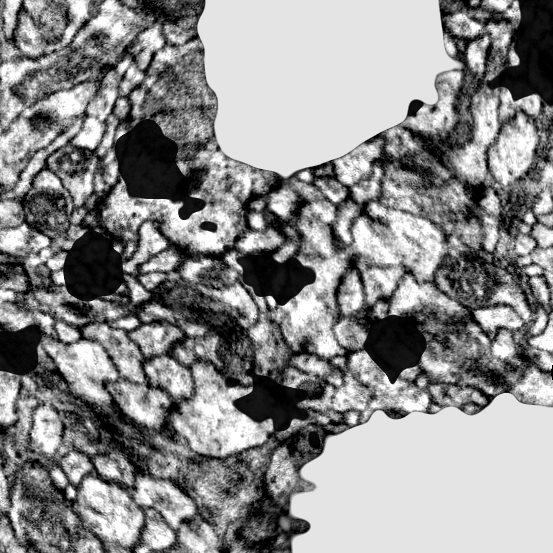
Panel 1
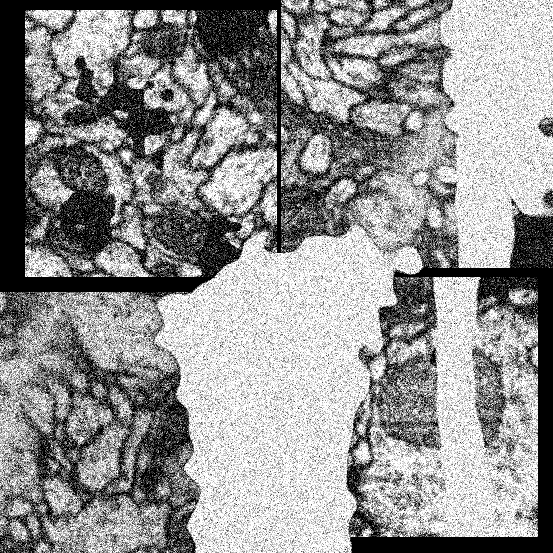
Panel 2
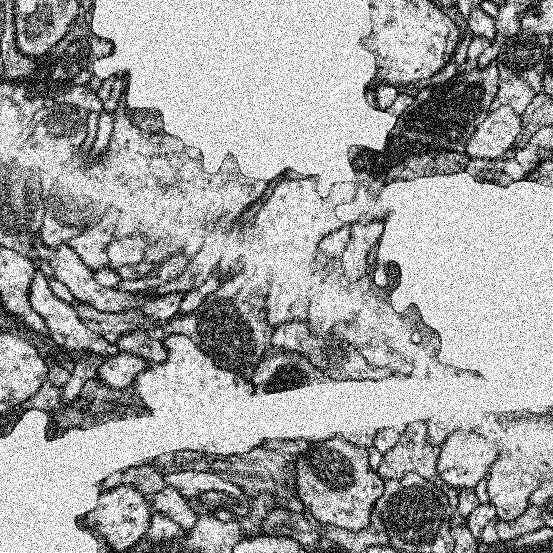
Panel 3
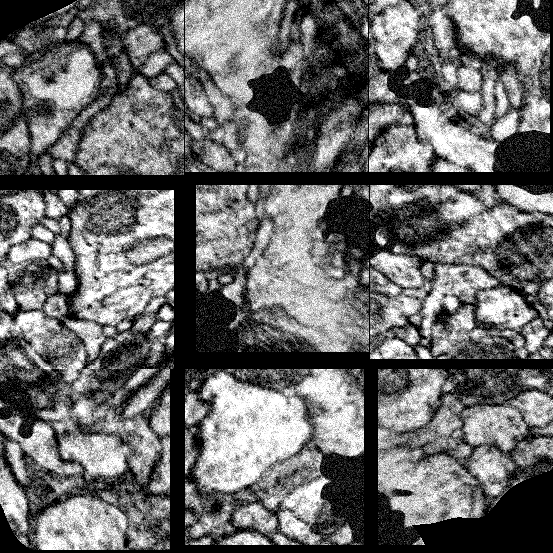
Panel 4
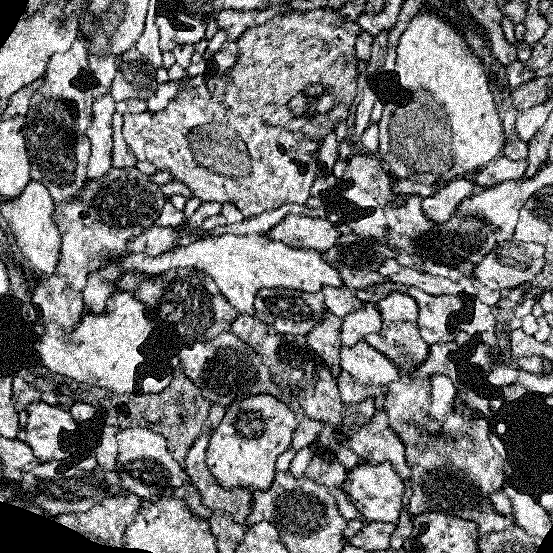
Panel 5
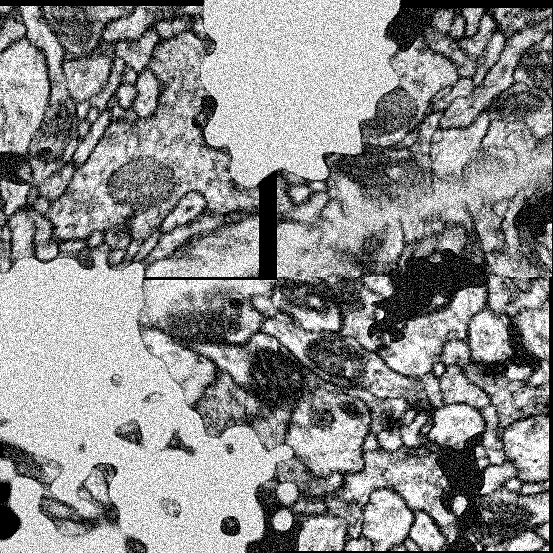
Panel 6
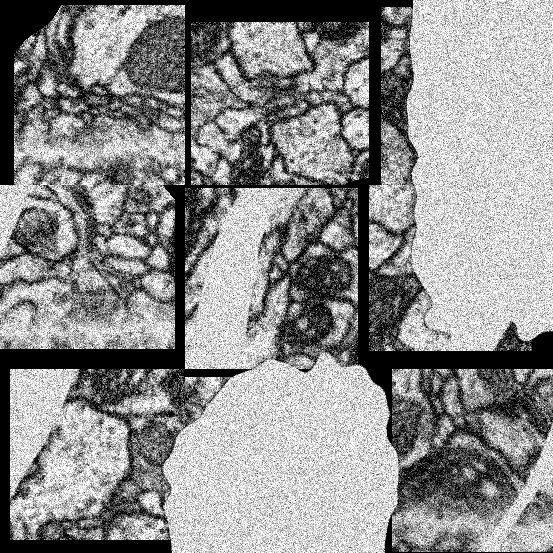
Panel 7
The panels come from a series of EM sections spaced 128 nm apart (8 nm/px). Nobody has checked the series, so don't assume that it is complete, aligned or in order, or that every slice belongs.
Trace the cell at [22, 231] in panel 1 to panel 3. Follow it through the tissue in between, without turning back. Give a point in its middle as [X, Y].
[63, 261]

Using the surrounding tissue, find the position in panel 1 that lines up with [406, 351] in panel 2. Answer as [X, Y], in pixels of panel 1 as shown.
[179, 49]

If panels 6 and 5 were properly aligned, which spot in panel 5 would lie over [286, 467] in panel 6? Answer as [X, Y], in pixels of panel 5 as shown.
[197, 456]

